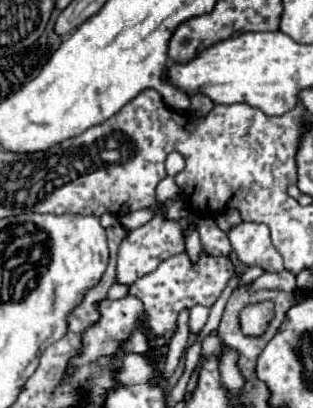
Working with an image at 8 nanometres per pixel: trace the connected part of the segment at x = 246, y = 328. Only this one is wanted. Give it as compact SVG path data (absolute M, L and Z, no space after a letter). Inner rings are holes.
M259 301L259 303L251 303L243 307L239 315L239 325L241 325L243 335L261 337L273 319L275 319L275 303Z

